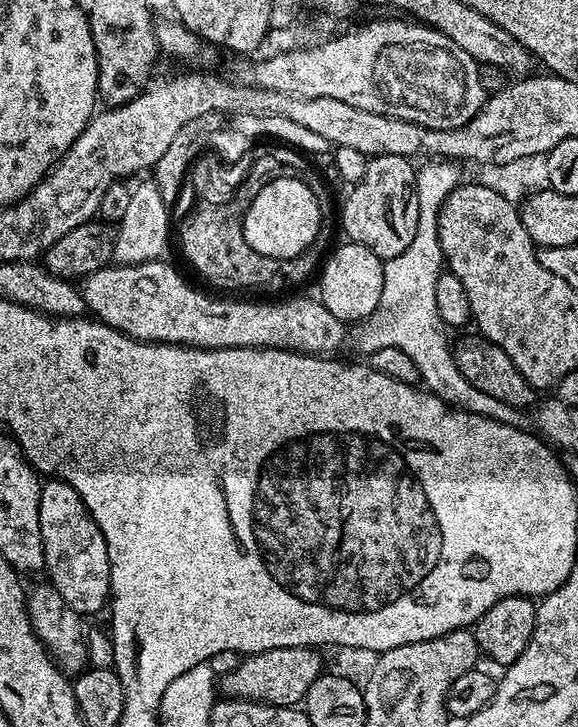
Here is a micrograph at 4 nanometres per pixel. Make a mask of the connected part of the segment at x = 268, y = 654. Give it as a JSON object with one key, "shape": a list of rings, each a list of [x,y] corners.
{"shape":[[[290,646],[245,655],[234,670],[219,677],[219,691],[233,700],[258,700],[279,708],[299,705],[306,690],[325,671],[324,660],[316,652],[319,651],[315,647]]]}

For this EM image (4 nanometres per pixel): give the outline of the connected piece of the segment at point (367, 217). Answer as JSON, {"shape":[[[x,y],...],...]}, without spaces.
{"shape":[[[374,156],[369,159],[366,174],[347,189],[348,197],[340,208],[340,224],[349,241],[366,246],[382,261],[395,258],[413,241],[418,227],[417,169],[407,156]]]}

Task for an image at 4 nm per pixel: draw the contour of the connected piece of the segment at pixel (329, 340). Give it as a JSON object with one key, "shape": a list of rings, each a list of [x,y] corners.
{"shape":[[[163,259],[141,264],[117,264],[94,270],[79,285],[84,307],[95,319],[146,344],[183,344],[185,348],[286,348],[289,352],[332,354],[346,340],[345,321],[334,318],[319,299],[284,300],[281,304],[247,304],[244,300],[215,300],[191,288]]]}

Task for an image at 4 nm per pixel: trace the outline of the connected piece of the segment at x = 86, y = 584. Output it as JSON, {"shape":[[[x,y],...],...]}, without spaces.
{"shape":[[[48,478],[41,483],[38,522],[42,526],[44,567],[46,576],[71,610],[87,618],[105,611],[110,590],[110,562],[106,554],[106,538],[86,510],[82,498],[64,480]]]}

